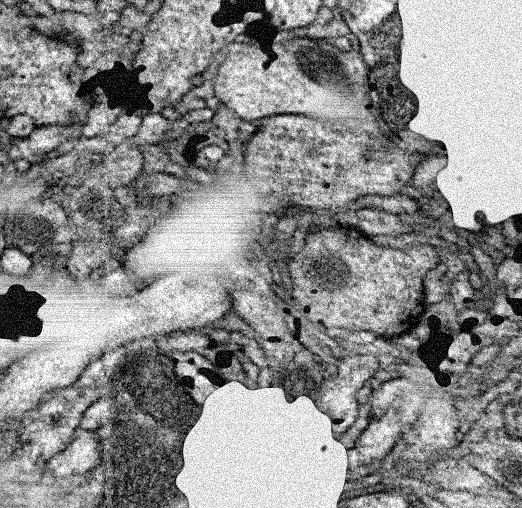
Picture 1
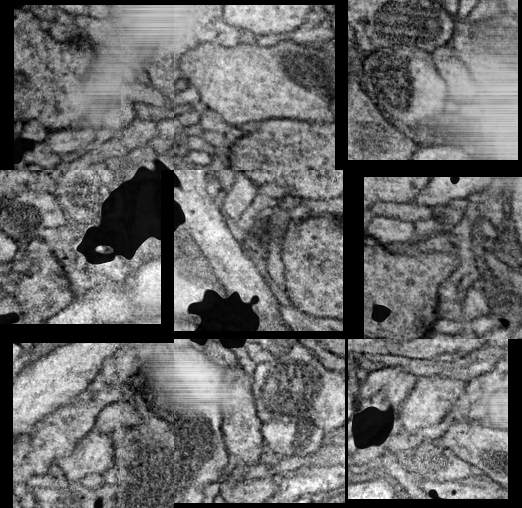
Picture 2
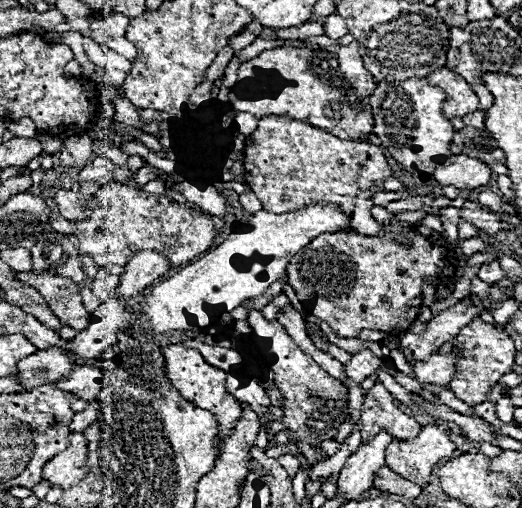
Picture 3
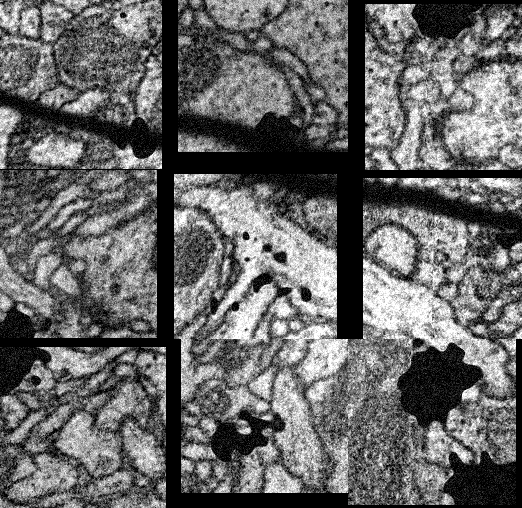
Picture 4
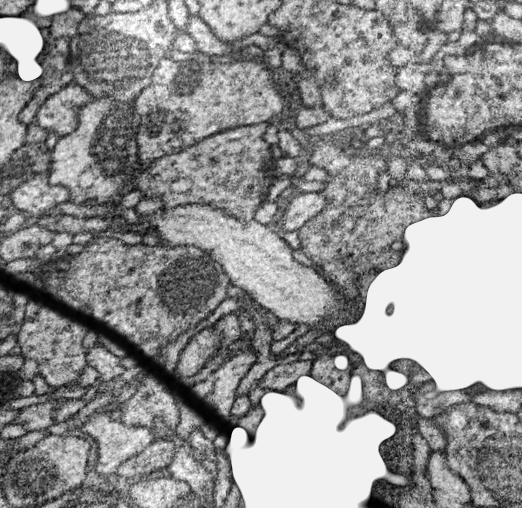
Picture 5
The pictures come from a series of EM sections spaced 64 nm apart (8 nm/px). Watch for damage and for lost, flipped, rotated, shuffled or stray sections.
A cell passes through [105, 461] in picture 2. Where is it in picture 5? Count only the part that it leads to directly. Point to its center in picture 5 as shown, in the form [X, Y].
[451, 493]

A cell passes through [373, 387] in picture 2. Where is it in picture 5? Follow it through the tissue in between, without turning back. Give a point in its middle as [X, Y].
[154, 402]

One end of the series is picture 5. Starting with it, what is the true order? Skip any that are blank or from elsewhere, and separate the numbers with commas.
5, 3, 4, 1, 2

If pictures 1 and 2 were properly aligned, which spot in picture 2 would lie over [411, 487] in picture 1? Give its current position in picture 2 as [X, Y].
[396, 477]

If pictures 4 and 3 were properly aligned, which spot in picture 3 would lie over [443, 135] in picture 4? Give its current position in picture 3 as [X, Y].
[90, 103]

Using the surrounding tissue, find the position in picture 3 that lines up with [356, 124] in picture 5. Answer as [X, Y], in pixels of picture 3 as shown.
[161, 117]

